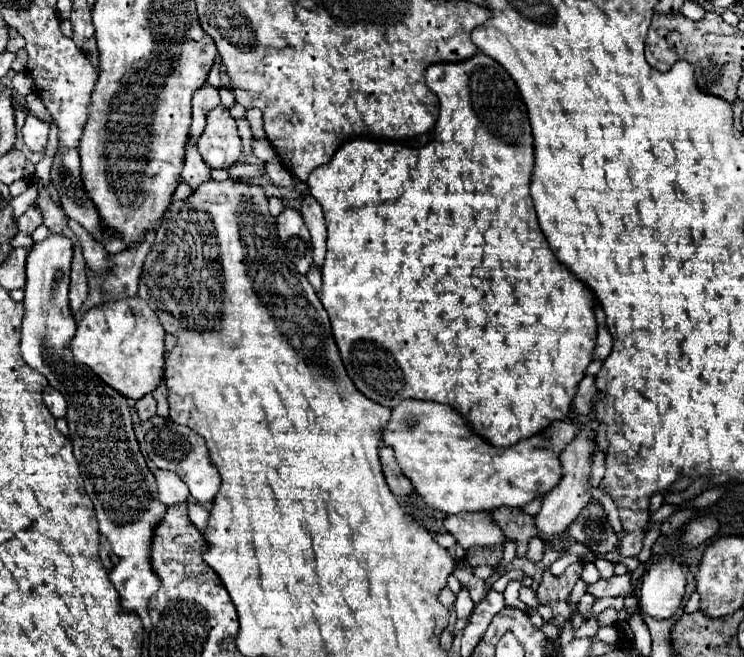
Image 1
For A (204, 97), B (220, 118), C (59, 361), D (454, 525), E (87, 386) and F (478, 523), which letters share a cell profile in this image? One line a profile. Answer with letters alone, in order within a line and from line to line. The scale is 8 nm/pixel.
A
B
C E
D F

